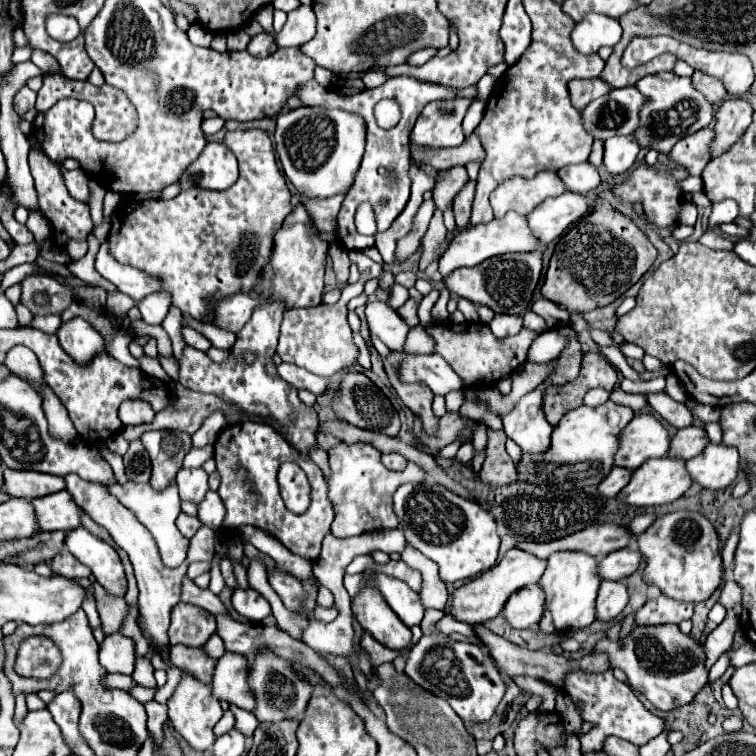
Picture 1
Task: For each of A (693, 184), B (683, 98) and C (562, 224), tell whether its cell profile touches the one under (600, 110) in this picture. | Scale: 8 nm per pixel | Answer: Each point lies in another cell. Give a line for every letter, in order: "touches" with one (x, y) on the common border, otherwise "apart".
A: apart
B: touches (641, 109)
C: apart

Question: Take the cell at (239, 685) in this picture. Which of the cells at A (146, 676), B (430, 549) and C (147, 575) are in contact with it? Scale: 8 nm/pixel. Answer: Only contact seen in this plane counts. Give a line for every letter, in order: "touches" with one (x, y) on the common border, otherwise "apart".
A: apart
B: apart
C: apart

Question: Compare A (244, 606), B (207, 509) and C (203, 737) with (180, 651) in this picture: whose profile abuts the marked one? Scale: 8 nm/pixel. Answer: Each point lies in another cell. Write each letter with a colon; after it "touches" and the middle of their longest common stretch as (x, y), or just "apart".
A: apart
B: apart
C: touches (194, 676)

